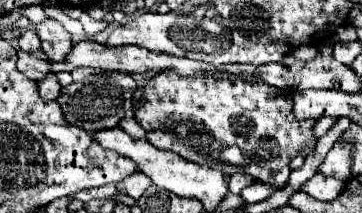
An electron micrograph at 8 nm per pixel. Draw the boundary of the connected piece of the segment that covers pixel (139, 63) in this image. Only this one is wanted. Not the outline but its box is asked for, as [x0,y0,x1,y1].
[48,41,256,76]

